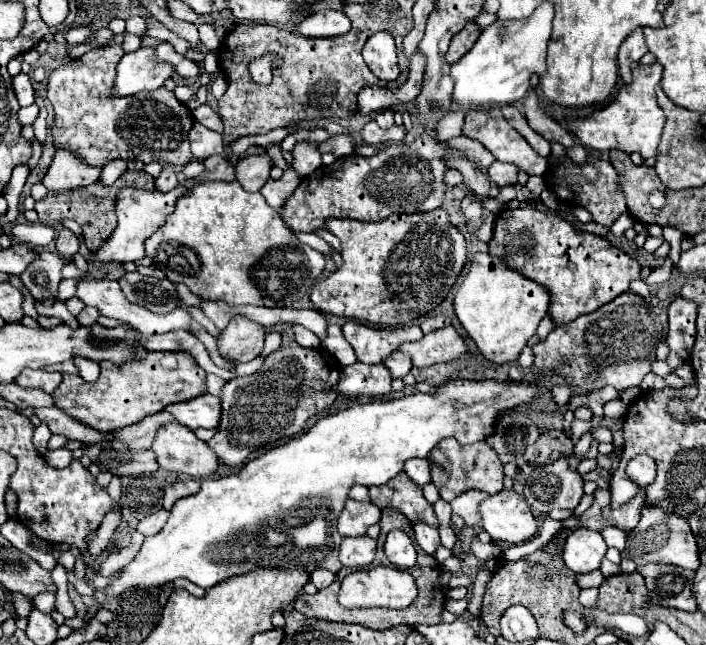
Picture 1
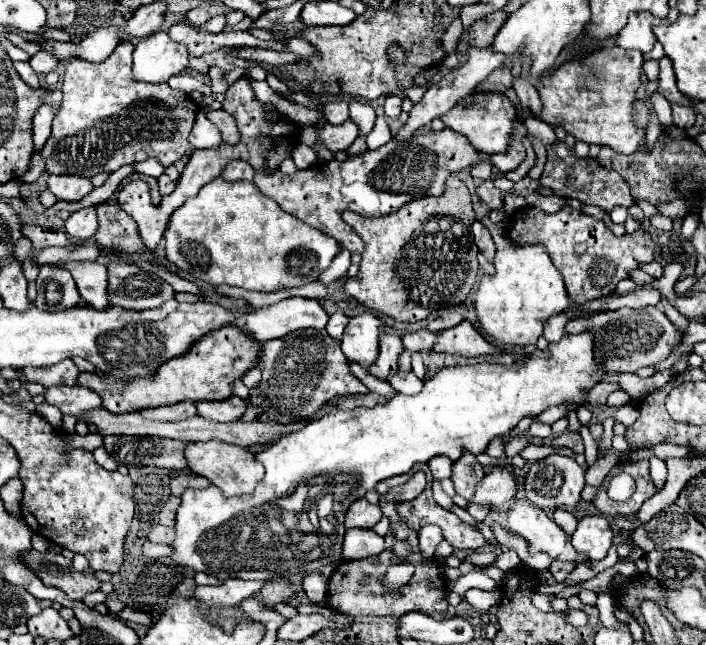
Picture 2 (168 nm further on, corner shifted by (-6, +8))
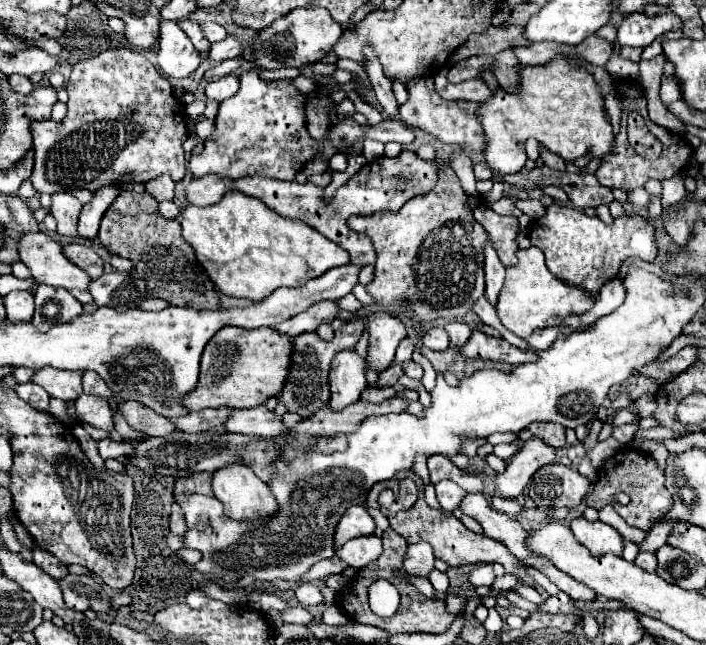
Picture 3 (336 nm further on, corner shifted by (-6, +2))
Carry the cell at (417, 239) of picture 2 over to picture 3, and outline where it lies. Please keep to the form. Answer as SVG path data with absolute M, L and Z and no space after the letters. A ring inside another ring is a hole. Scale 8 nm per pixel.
M443 166L439 170L439 184L429 194L407 202L399 212L351 216L347 220L347 226L351 230L367 234L375 246L375 278L365 288L373 296L377 306L391 310L393 314L413 312L415 322L421 326L431 326L441 320L459 320L473 308L477 298L485 294L483 244L487 240L487 232L483 230L483 226L479 226L479 222L475 222L471 210L465 204L467 198L457 174L451 166Z

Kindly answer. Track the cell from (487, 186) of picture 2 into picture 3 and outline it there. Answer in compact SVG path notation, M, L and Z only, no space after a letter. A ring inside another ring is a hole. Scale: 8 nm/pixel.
M479 206L473 210L473 218L487 230L489 240L493 242L501 262L505 266L511 266L517 262L515 258L515 250L517 250L517 242L515 236L519 232L519 224L517 218L509 218L509 216L501 216L497 212L493 212L489 206Z

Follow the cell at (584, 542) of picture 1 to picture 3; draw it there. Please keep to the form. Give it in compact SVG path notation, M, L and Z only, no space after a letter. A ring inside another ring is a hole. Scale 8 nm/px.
M575 518L571 522L571 530L579 544L583 544L591 556L603 556L603 554L617 554L623 552L621 536L615 528L611 528L605 522L587 522L585 518Z

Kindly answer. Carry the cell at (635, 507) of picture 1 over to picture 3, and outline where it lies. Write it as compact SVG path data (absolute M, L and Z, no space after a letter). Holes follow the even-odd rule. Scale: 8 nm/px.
M621 448L615 456L611 456L603 466L601 466L603 474L599 476L599 480L595 482L593 490L587 494L585 502L587 506L595 508L595 510L601 510L603 506L607 504L613 504L611 496L615 490L623 490L629 494L631 502L627 506L619 506L619 504L613 504L615 512L629 524L629 526L635 526L635 528L641 528L641 530L647 530L651 522L655 522L657 518L661 518L673 504L673 498L669 494L669 490L665 488L665 476L663 472L655 466L655 460L645 454L645 452L639 452L639 450L633 450L633 448Z

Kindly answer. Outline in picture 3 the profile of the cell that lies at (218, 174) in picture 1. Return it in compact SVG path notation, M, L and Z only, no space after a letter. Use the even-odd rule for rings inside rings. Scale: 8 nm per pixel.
M243 70L239 82L239 92L219 104L215 132L205 140L205 150L193 154L189 160L193 178L221 174L237 180L263 174L267 178L293 180L303 164L315 158L317 150L329 158L337 152L327 136L323 142L309 136L305 126L305 96L299 94L289 80L263 82L257 76L257 70Z

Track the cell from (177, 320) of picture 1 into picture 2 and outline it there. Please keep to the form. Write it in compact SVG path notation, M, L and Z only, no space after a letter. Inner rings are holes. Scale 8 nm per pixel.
M57 262L59 268L65 268L75 278L81 298L97 308L107 308L107 268L99 262Z

